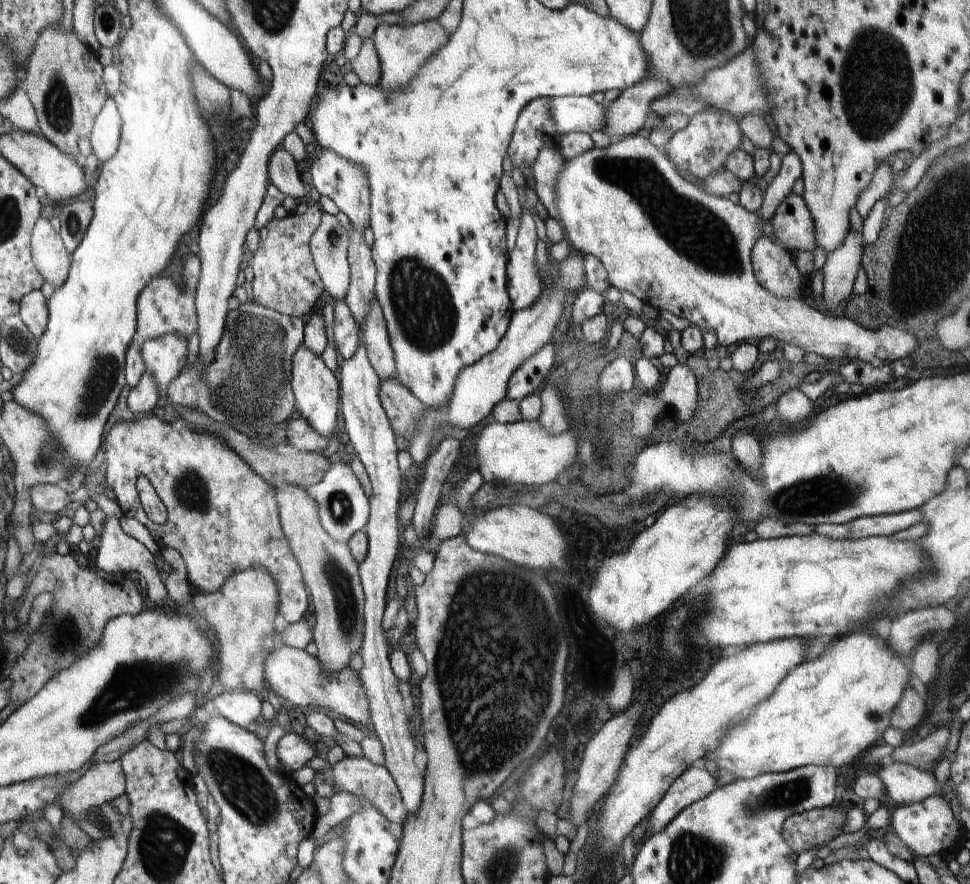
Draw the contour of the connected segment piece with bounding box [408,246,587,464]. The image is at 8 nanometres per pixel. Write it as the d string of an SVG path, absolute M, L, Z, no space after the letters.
M572 246L569 249L567 258L558 263L555 281L552 281L548 288L545 288L545 284L543 284L538 300L533 302L532 306L513 311L508 330L496 350L483 356L473 365L459 371L449 403L436 411L429 407L425 408L421 430L408 440L410 445L408 452L414 462L422 464L422 462L428 460L428 456L432 454L431 440L433 434L446 425L471 429L476 424L480 424L492 412L492 409L507 397L507 386L512 373L525 360L534 356L545 344L550 343L554 330L560 326L559 321L563 317L567 299L572 294L576 295L578 292L582 292L587 283L584 269L584 257L587 254L577 251Z

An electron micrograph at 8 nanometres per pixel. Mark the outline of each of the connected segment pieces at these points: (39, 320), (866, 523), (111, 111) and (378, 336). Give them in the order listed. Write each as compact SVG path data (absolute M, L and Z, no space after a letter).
M32 291L22 297L19 304L19 315L28 330L39 339L46 330L49 312L47 299L41 291Z
M920 509L871 517L860 517L841 525L817 525L815 532L829 539L861 539L866 537L892 537L923 520Z
M109 97L95 118L89 136L93 153L99 162L110 160L117 153L121 137L121 116L115 100Z
M376 299L373 300L370 314L366 317L362 340L365 342L370 364L379 379L397 379L396 361L387 333L387 324Z

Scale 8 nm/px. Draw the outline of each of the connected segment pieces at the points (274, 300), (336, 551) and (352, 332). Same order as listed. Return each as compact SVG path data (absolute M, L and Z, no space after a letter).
M310 201L306 213L298 215L290 212L283 219L274 217L266 226L259 229L260 239L257 250L250 255L248 263L253 268L254 279L251 280L252 290L254 292L254 301L269 309L281 312L283 315L307 318L314 308L315 302L320 298L324 291L320 275L315 267L310 252L310 241L314 232L321 223L323 210L321 206Z
M289 485L284 492L276 490L275 497L283 533L301 568L310 594L311 613L316 616L313 643L317 646L318 660L327 673L342 670L349 666L350 659L359 654L363 645L365 596L357 569L359 564L349 546L335 541L321 525L318 505L306 488Z
M345 301L335 303L333 315L335 327L332 328L332 332L334 332L334 342L336 342L335 348L344 360L350 360L359 345L359 326L353 319Z

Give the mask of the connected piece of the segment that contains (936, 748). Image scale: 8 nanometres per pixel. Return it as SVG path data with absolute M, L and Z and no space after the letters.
M940 728L918 742L904 742L895 748L890 759L880 760L881 764L884 767L888 766L888 762L905 763L923 771L930 771L943 759L948 738L950 738L950 728Z

